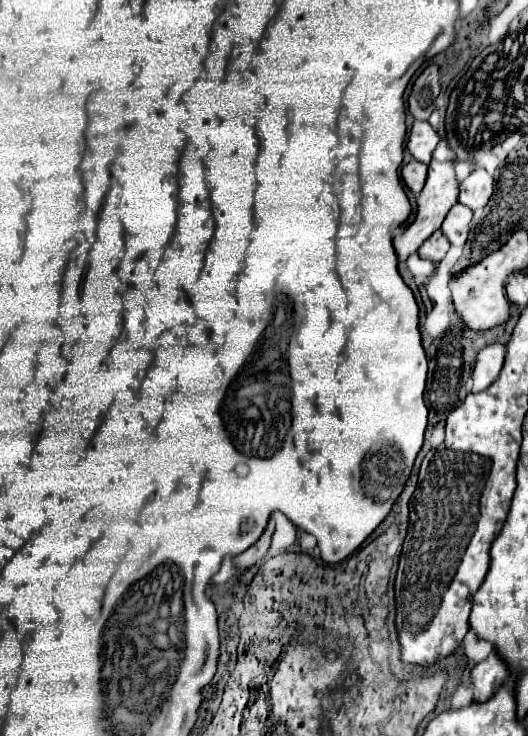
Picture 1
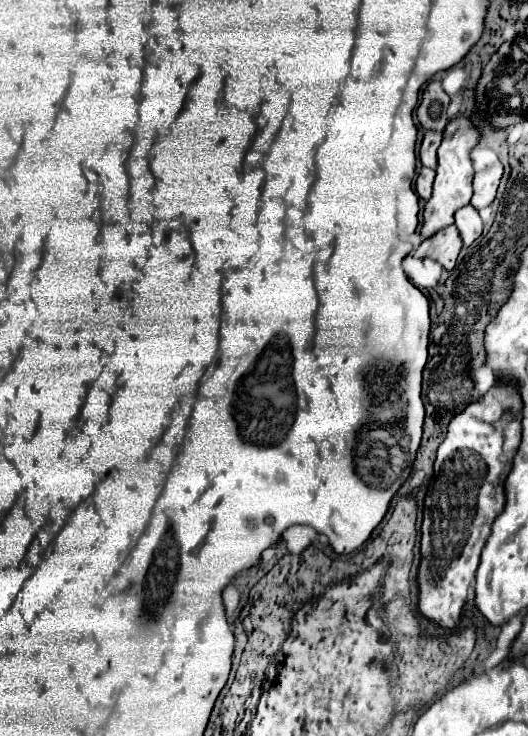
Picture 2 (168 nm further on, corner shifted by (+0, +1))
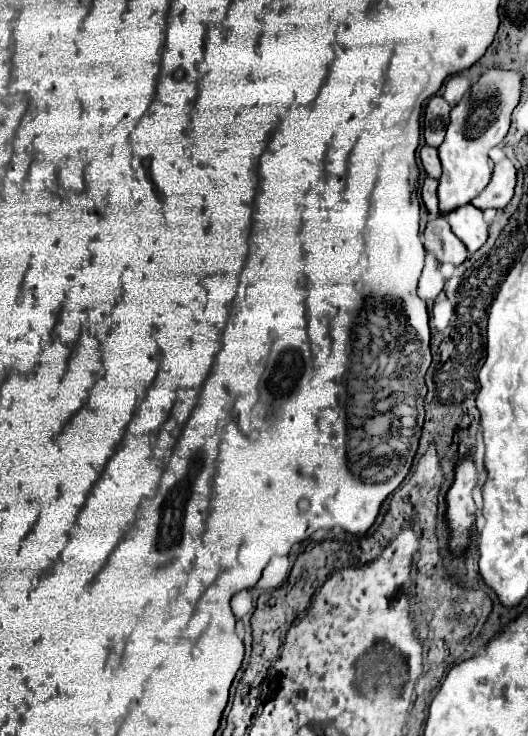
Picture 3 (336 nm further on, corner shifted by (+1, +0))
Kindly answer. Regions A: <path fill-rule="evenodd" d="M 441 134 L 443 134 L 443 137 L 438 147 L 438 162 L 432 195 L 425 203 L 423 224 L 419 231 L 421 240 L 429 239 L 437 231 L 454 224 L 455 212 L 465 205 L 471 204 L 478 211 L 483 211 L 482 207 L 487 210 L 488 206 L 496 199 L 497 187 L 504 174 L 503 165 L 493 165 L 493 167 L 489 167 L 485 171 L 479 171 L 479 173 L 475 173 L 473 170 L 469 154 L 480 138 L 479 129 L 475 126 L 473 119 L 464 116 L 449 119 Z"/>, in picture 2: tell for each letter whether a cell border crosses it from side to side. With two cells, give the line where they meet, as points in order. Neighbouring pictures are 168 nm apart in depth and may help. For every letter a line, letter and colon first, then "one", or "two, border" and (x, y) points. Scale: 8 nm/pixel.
A: two, border (474, 172), (471, 182), (472, 194), (469, 199), (470, 203)

